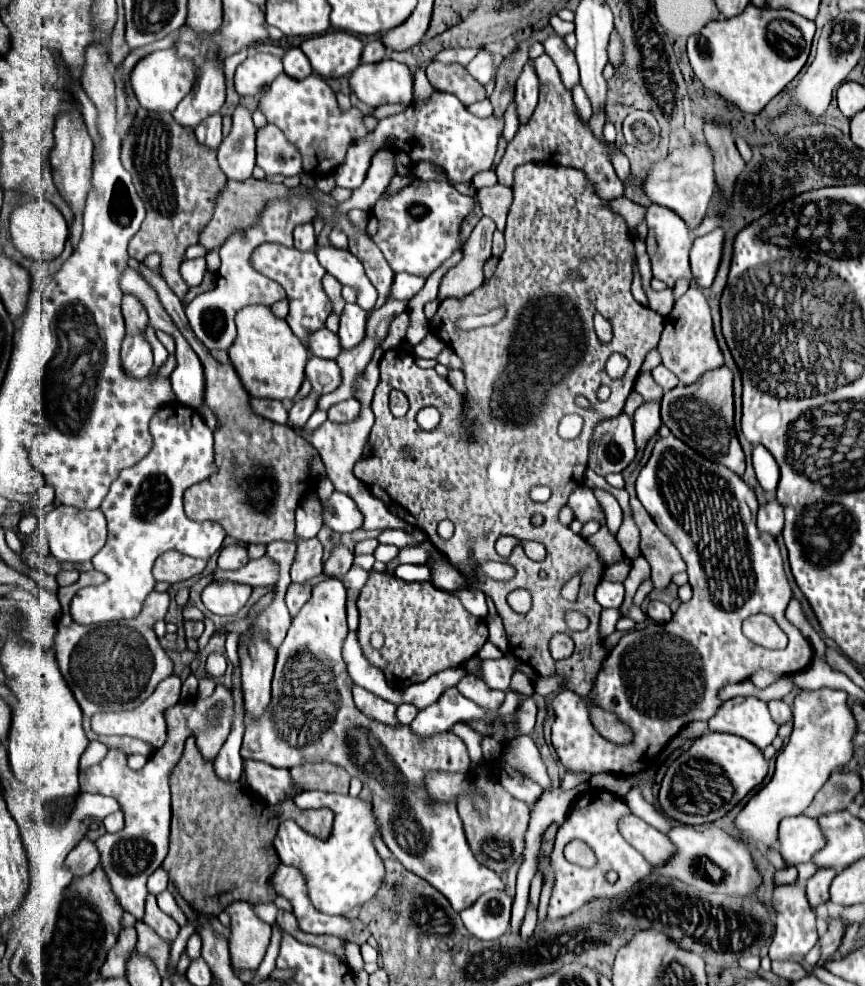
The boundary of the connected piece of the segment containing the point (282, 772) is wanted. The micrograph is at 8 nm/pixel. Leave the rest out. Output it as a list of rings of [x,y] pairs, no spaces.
[[[246,761],[244,769],[250,789],[268,805],[278,805],[284,799],[294,799],[302,791],[298,787],[292,787],[292,777],[288,769],[276,769],[258,761]]]

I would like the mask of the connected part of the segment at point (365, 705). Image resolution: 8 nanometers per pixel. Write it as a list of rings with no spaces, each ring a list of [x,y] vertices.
[[[354,689],[354,701],[356,701],[356,707],[360,711],[364,711],[368,717],[372,719],[378,719],[386,725],[398,725],[396,721],[396,705],[388,703],[386,699],[380,699],[378,695],[366,691],[366,689]]]

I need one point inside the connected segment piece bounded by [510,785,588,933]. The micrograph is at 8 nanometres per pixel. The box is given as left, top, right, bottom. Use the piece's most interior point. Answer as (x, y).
(552, 806)

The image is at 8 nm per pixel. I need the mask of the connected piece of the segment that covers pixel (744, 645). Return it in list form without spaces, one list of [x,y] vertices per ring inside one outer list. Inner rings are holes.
[[[668,435],[666,439],[658,439],[656,445],[654,445],[654,451],[648,459],[648,463],[644,465],[644,469],[640,471],[638,479],[636,479],[636,493],[638,493],[638,499],[640,503],[644,505],[644,509],[650,513],[650,517],[654,519],[654,523],[658,525],[658,529],[676,545],[676,549],[680,551],[682,559],[686,561],[688,565],[688,579],[690,579],[690,585],[692,585],[692,599],[688,603],[682,603],[678,607],[678,611],[674,613],[674,617],[668,621],[668,623],[648,623],[644,629],[632,629],[628,631],[626,635],[622,635],[622,639],[618,641],[616,647],[612,647],[612,651],[608,653],[608,659],[604,659],[604,667],[600,669],[600,675],[596,677],[596,687],[592,687],[592,703],[600,703],[600,707],[604,707],[604,711],[612,711],[622,723],[626,723],[634,737],[632,737],[632,743],[626,743],[626,745],[616,745],[616,743],[608,743],[608,739],[604,739],[594,727],[592,727],[592,721],[588,719],[588,705],[584,703],[584,699],[580,699],[580,695],[576,695],[574,691],[560,691],[556,693],[556,697],[552,699],[552,707],[556,711],[556,721],[552,725],[552,745],[562,761],[562,765],[574,769],[574,771],[588,771],[588,773],[616,773],[616,775],[636,775],[640,771],[646,771],[650,767],[650,759],[656,759],[660,755],[660,751],[668,745],[670,739],[674,739],[680,729],[692,721],[708,721],[716,711],[718,707],[722,705],[722,701],[718,699],[718,693],[722,687],[730,685],[730,683],[742,683],[742,681],[748,681],[756,671],[772,671],[772,673],[778,673],[778,675],[788,675],[788,673],[798,673],[798,671],[804,671],[804,667],[810,665],[812,661],[812,647],[808,643],[808,639],[804,639],[800,635],[800,631],[788,623],[788,619],[784,617],[784,609],[788,605],[788,601],[792,599],[792,591],[790,591],[790,583],[786,579],[786,573],[784,573],[784,565],[782,565],[782,557],[780,557],[780,547],[776,543],[776,539],[772,539],[772,535],[764,535],[758,531],[756,527],[756,511],[758,511],[758,499],[756,499],[756,493],[734,473],[734,471],[728,471],[728,467],[720,467],[718,463],[712,463],[708,459],[704,459],[700,453],[692,451],[686,443],[682,443],[680,439],[676,439],[674,435]],[[754,613],[766,613],[766,615],[772,615],[772,619],[782,627],[782,631],[788,635],[790,643],[784,651],[770,651],[762,646],[756,645],[749,641],[742,633],[742,621]]]

